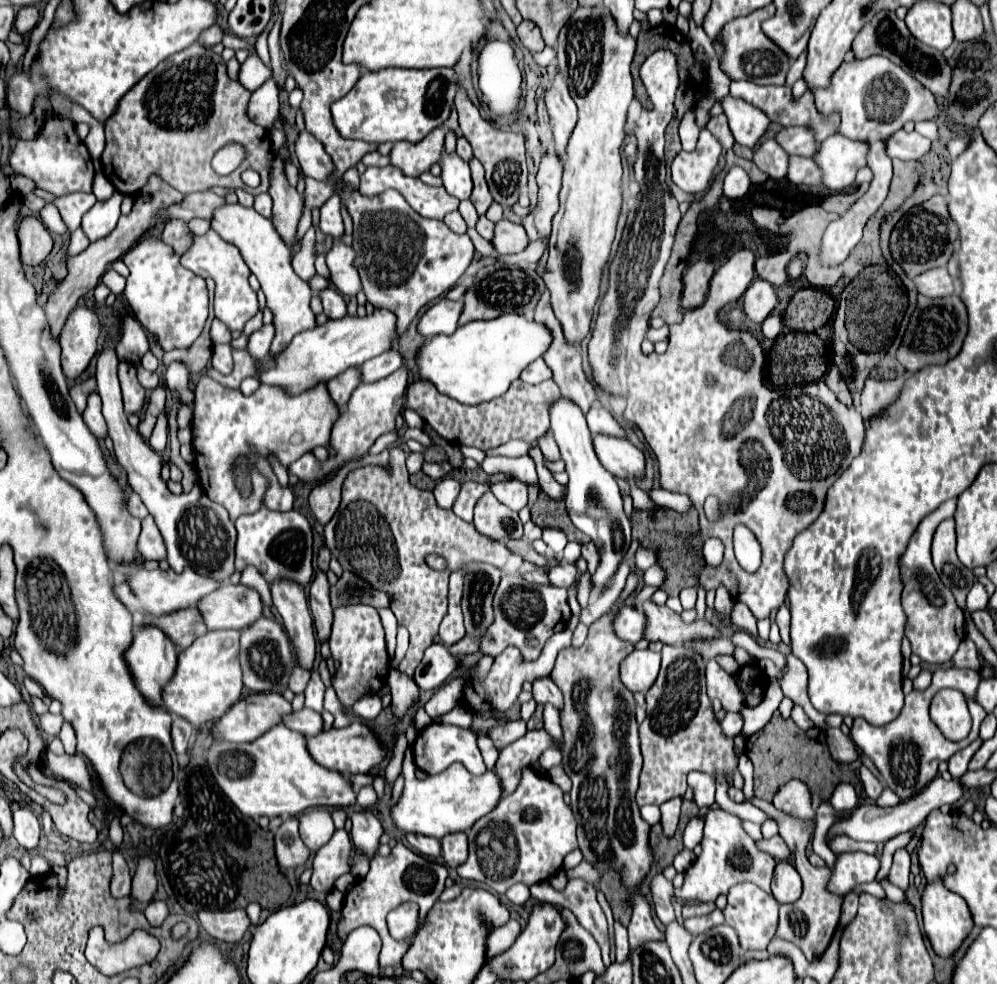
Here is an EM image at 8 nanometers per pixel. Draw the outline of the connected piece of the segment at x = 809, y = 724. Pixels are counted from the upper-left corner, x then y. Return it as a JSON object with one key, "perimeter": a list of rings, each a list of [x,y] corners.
{"perimeter":[[[795,705],[795,718],[791,718],[794,723],[801,728],[803,731],[807,731],[814,727],[813,722],[805,715],[804,710],[801,706]]]}

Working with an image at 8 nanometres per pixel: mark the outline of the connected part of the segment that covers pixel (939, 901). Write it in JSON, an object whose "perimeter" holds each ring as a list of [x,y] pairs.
{"perimeter":[[[939,880],[933,884],[927,884],[925,892],[923,892],[923,924],[925,924],[925,934],[931,940],[931,946],[935,950],[935,954],[939,958],[953,958],[957,954],[957,950],[961,948],[961,944],[965,942],[965,938],[969,936],[969,932],[973,930],[973,916],[969,912],[969,906],[965,904],[965,900],[961,896],[957,896],[955,892],[949,892]]]}

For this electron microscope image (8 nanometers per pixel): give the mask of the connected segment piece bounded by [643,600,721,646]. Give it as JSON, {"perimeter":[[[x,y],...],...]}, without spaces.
{"perimeter":[[[653,600],[643,602],[643,612],[647,614],[647,640],[661,640],[663,644],[687,644],[693,640],[711,640],[719,638],[721,630],[715,628],[709,620],[701,618],[695,622],[685,622],[681,614],[673,612],[667,606],[657,606]]]}

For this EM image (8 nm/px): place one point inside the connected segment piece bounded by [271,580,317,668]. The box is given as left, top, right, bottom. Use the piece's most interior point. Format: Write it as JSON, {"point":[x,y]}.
{"point":[290,600]}

